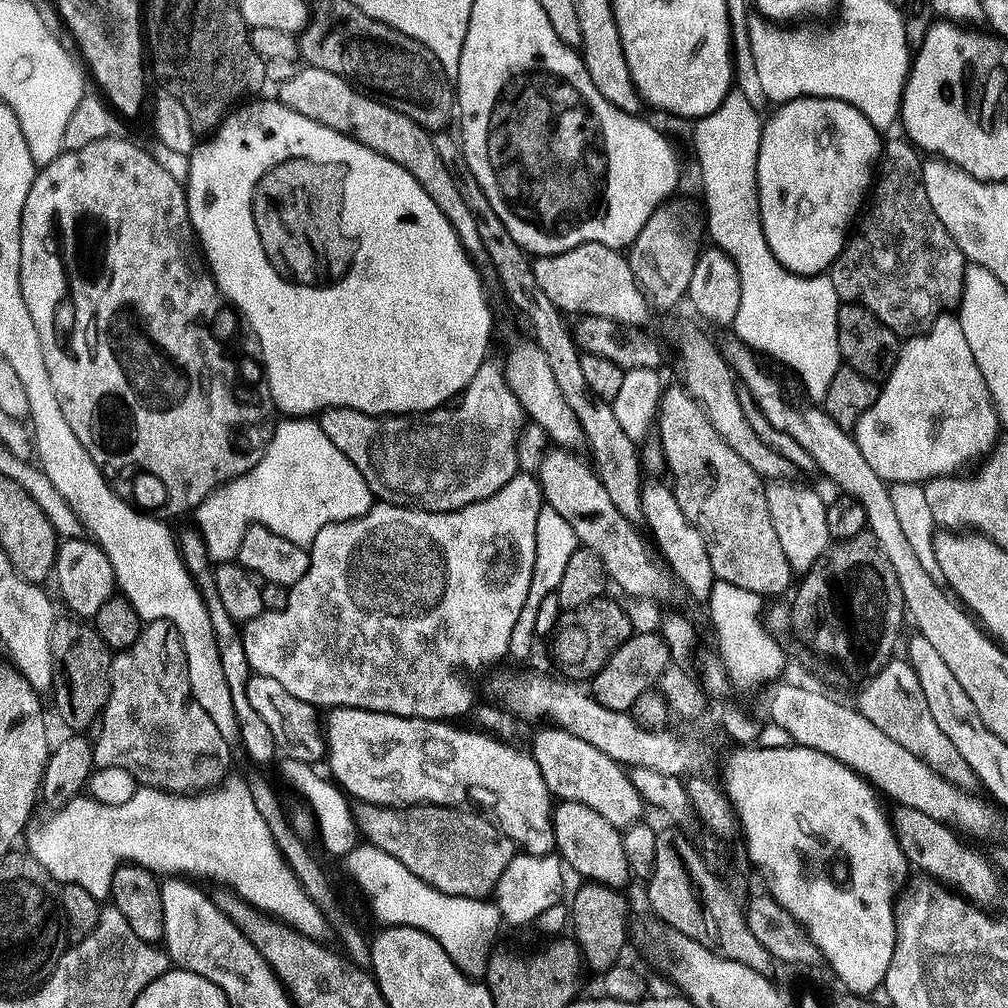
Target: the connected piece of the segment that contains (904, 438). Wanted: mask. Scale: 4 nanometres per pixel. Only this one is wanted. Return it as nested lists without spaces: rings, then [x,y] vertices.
[[[949,314],[940,316],[925,336],[911,337],[903,345],[896,368],[880,388],[880,397],[874,406],[862,422],[858,422],[854,439],[866,462],[870,462],[870,470],[874,470],[874,474],[878,474],[885,484],[925,485],[939,476],[963,473],[967,464],[975,465],[991,456],[1002,439],[1000,431],[1000,415],[986,386],[986,378],[982,378],[978,362],[974,362],[974,350],[970,350],[970,342],[966,342],[960,317]]]

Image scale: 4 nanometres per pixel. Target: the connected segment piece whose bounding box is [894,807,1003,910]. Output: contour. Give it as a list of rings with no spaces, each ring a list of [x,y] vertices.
[[[899,807],[896,812],[894,826],[900,838],[900,849],[911,867],[916,866],[924,871],[921,873],[956,891],[976,907],[982,910],[996,910],[992,908],[1000,904],[1003,877],[989,857],[986,859],[980,851],[966,846],[952,828],[932,820],[920,810]]]

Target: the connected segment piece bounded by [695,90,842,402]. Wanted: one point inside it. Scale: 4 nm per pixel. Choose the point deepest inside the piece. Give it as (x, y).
(795, 318)

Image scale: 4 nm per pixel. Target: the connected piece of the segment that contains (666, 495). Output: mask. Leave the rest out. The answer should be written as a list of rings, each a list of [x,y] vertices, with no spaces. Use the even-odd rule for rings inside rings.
[[[656,480],[650,481],[647,481],[642,488],[645,523],[650,526],[673,577],[678,582],[680,580],[696,599],[709,601],[716,579],[712,564],[709,562],[709,548],[706,546],[705,539],[682,513],[673,489],[656,483]]]

